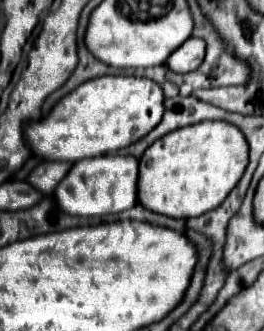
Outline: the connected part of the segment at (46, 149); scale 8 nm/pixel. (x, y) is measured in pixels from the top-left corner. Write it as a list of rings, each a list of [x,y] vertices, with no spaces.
[[[106,75],[82,83],[62,97],[46,119],[34,121],[26,129],[26,139],[34,155],[48,161],[80,161],[124,149],[148,135],[164,115],[164,91],[148,77]]]

